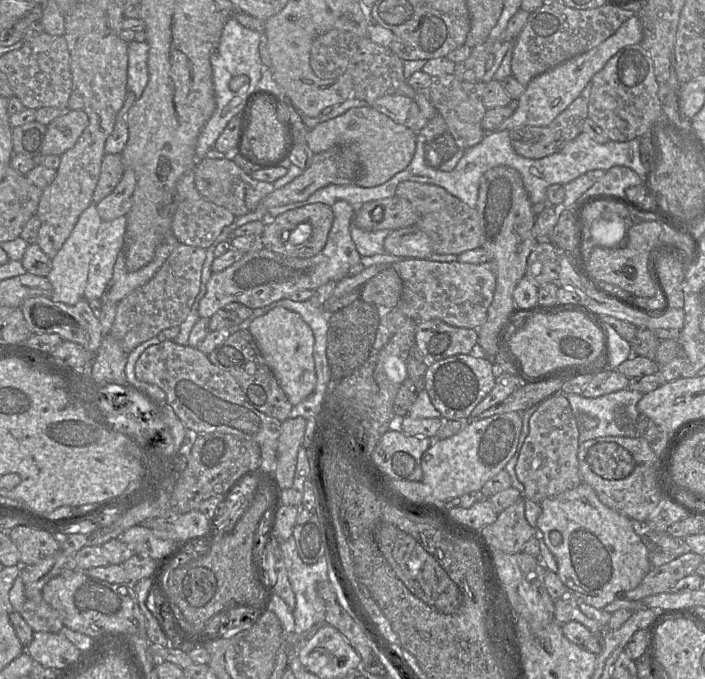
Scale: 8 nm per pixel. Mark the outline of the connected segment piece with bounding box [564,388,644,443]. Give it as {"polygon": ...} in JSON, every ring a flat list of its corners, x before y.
{"polygon":[[627,388,596,398,574,393,564,395,570,402,576,421,580,414,598,418,599,423,595,428,580,430,580,443,601,436,639,436,637,419,640,413,637,404,643,393]]}

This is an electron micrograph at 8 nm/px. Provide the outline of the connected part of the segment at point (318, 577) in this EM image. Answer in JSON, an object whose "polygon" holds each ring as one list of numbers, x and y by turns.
{"polygon":[[293,536,283,542,279,542,279,547,282,552,291,588,295,594,296,604,293,610,295,621,294,633,297,635,307,633,307,631,312,631,312,627,317,624,327,624,325,623,326,602,317,593,317,584,322,581,328,581,326,552,316,563,305,564,299,557]]}

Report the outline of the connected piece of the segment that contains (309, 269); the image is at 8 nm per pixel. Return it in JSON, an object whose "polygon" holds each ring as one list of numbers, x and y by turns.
{"polygon":[[338,200,331,206,331,209,334,214,333,224,328,234,327,242,318,254,310,258,292,258,272,252,265,247,258,251,244,253,239,261,221,272,211,274,206,284,206,293,199,303,199,317,210,319,219,309,231,302,241,303,251,309,262,308,275,301,289,298,297,290,316,290,330,281,338,282,346,277,349,269,361,262,361,256,351,239,350,233,354,207,347,201]]}

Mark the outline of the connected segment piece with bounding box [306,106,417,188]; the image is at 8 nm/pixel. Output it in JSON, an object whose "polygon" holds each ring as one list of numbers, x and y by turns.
{"polygon":[[371,106,354,107,319,123,306,135,306,143,316,154,336,145,351,146,359,156,361,170,355,184,364,188,381,185,411,163,416,150,417,133,394,122]]}

